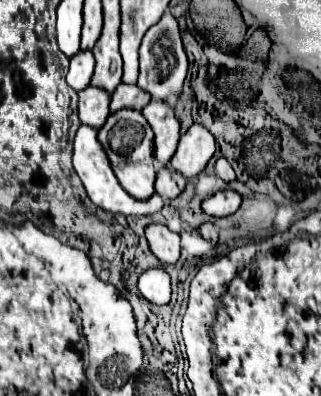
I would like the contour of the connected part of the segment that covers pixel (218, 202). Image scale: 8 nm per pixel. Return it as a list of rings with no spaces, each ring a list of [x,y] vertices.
[[[223,189],[203,201],[203,211],[213,217],[227,217],[235,213],[239,205],[241,205],[241,195],[233,189]]]

